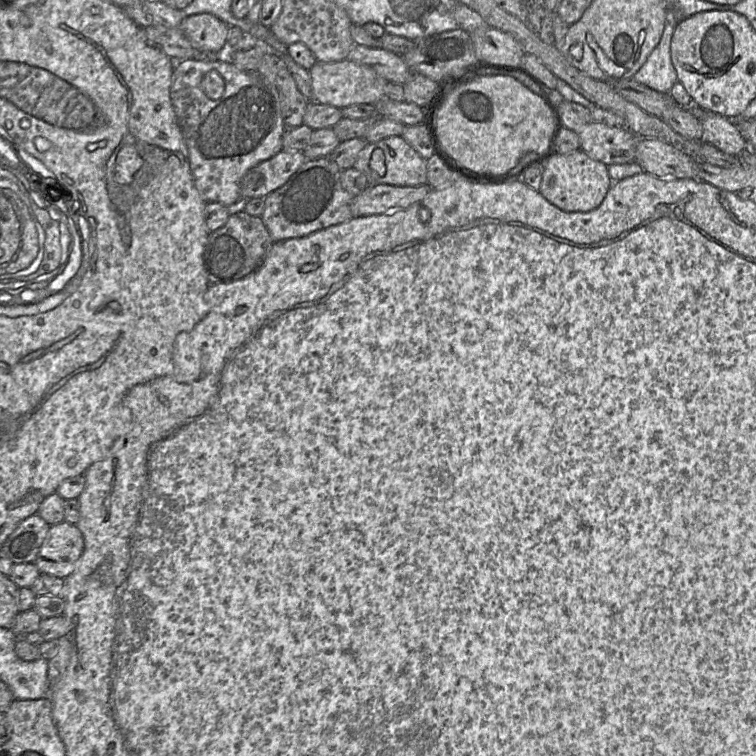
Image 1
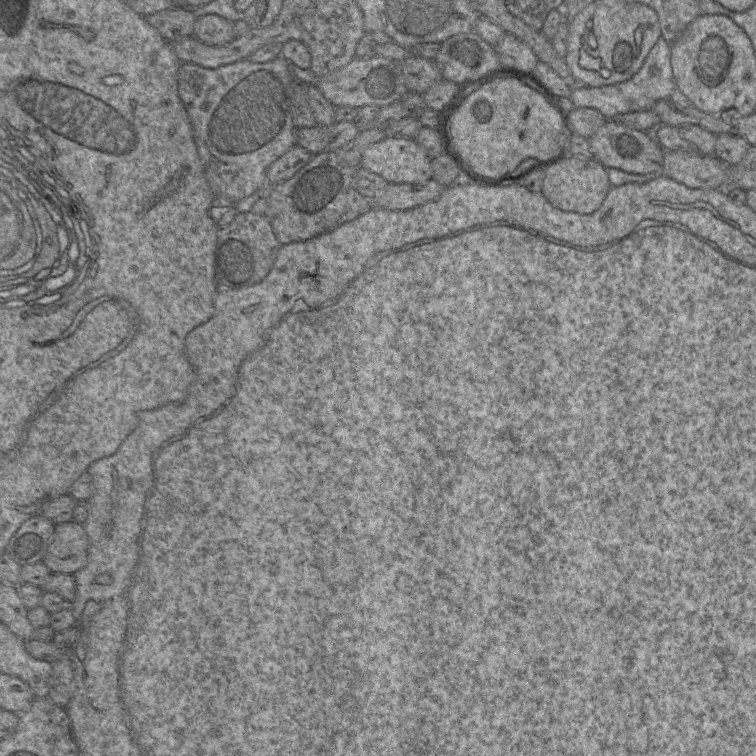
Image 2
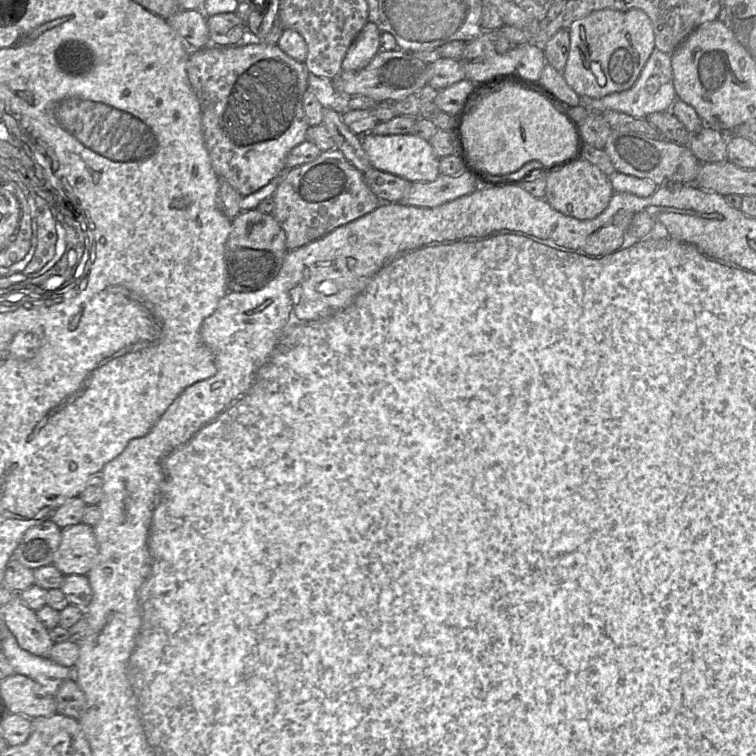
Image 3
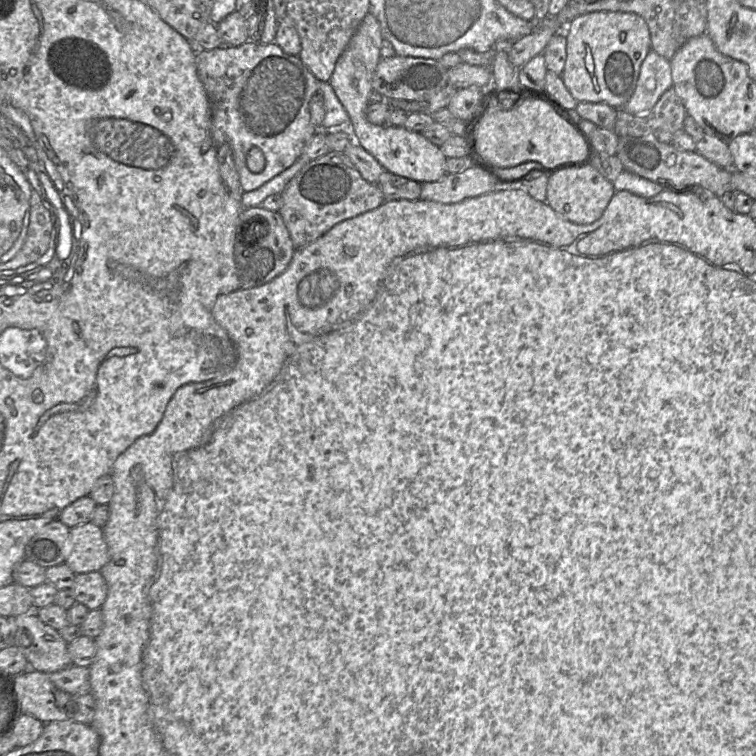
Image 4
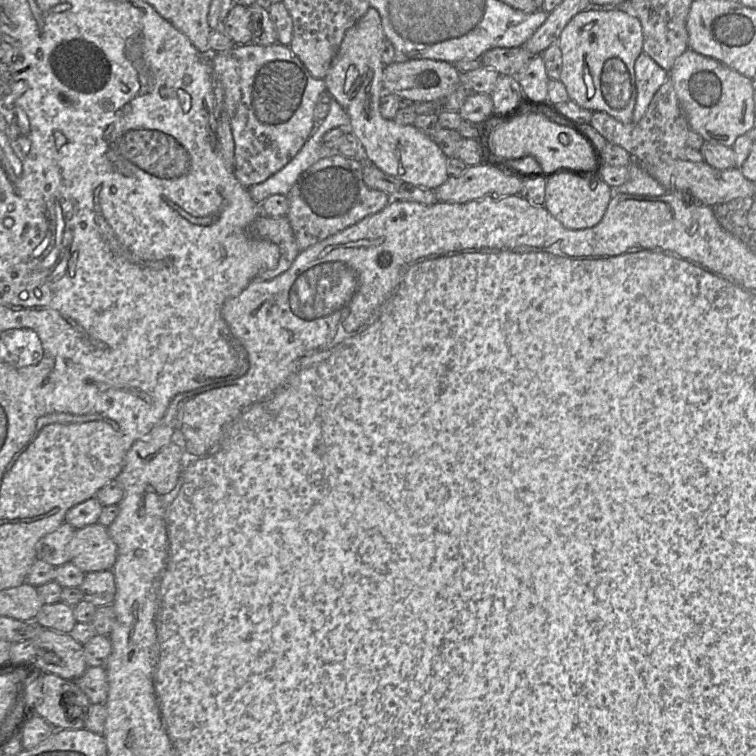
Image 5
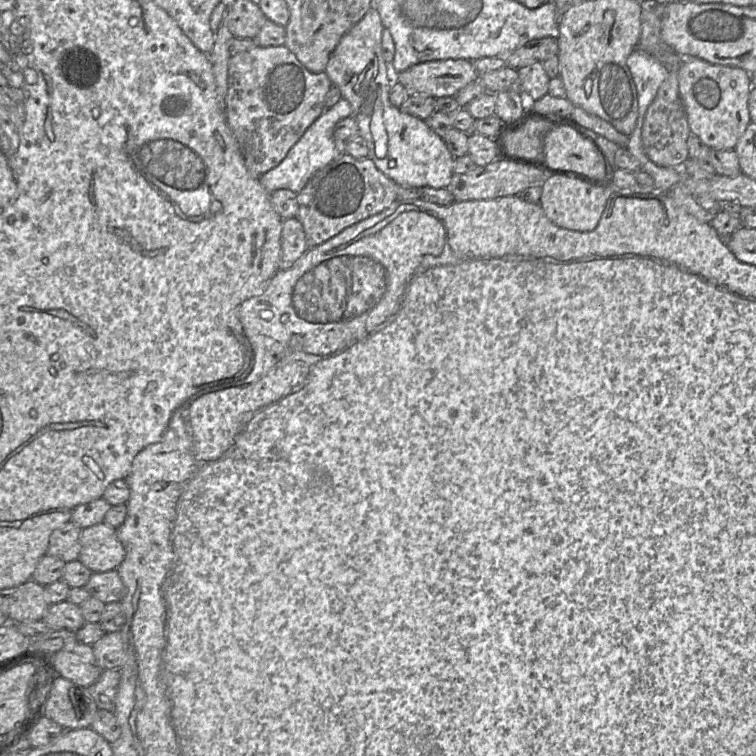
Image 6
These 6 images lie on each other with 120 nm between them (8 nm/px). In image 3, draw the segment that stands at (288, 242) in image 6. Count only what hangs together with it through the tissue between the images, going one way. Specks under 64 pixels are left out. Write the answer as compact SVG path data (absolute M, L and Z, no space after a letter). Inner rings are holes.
M256 208L240 213L231 220L231 230L225 244L228 291L249 292L266 286L280 271L287 253L286 234L272 214L264 214Z

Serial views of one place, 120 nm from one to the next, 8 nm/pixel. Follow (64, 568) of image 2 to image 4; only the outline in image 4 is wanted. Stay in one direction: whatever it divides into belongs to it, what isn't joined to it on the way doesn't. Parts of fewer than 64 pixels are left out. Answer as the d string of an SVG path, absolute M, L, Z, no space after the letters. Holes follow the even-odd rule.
M87 522L70 529L65 564L75 573L100 572L108 560L103 528Z

